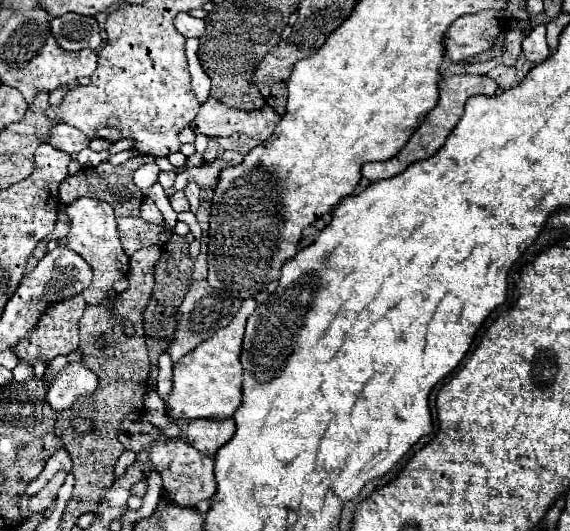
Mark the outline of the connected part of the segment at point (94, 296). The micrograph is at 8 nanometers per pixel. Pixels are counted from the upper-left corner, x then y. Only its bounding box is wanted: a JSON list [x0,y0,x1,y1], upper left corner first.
[63,198,129,306]

